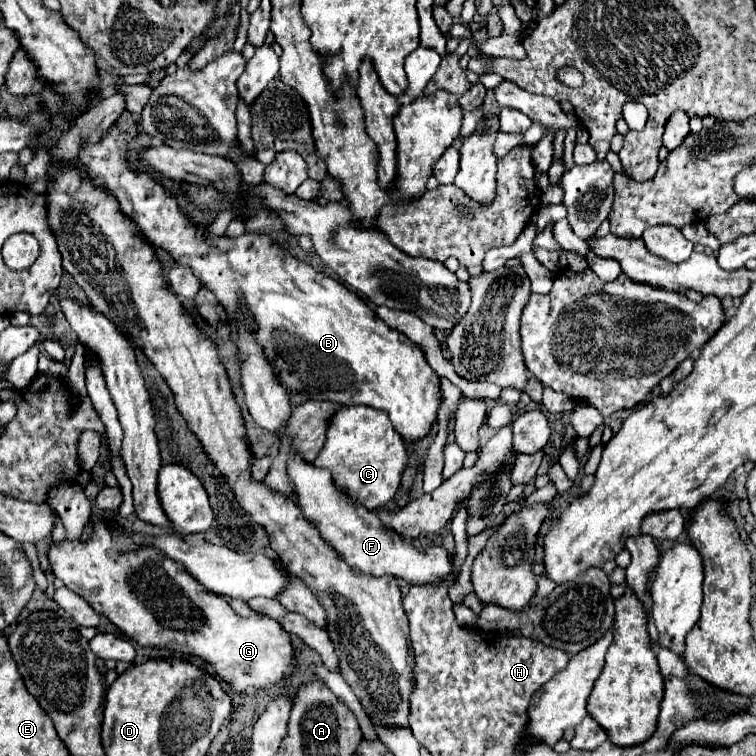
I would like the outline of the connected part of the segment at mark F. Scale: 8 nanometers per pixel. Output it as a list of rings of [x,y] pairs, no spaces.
[[[295,456],[293,460],[289,460],[289,478],[293,478],[299,506],[305,516],[319,528],[321,536],[329,544],[333,544],[333,548],[345,558],[349,566],[371,576],[393,574],[409,584],[433,584],[451,572],[453,562],[443,546],[427,546],[425,552],[417,550],[397,532],[383,526],[375,512],[355,508],[349,496],[337,490],[327,470],[315,468],[313,464],[305,464]]]

